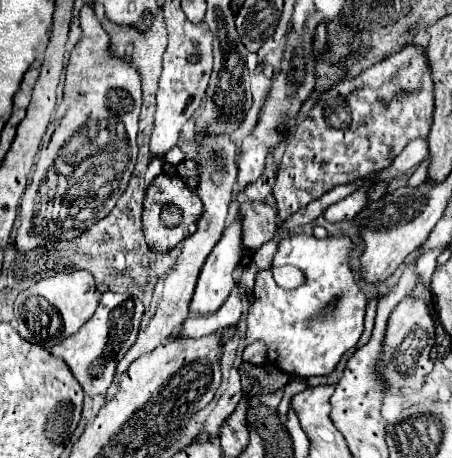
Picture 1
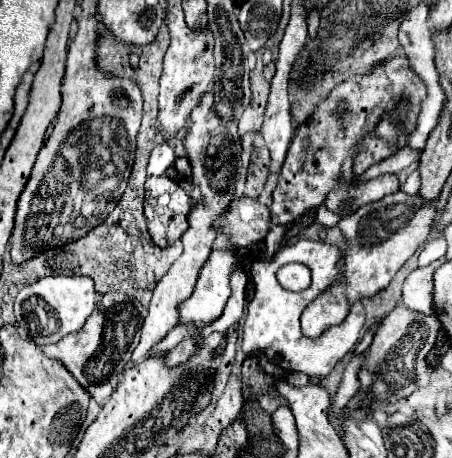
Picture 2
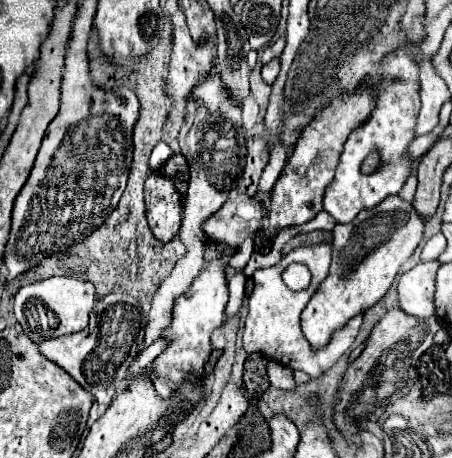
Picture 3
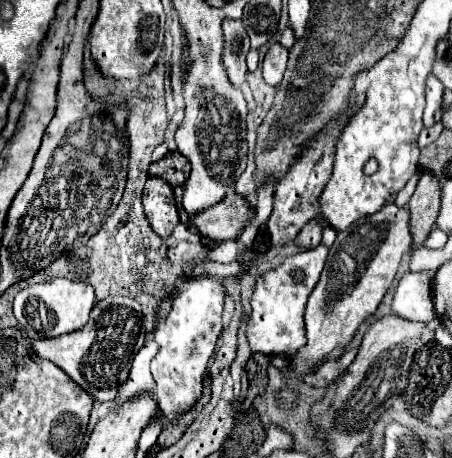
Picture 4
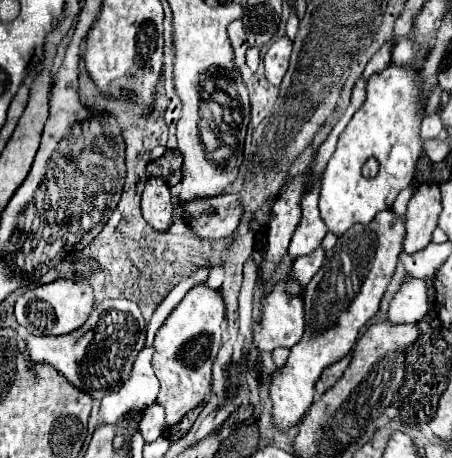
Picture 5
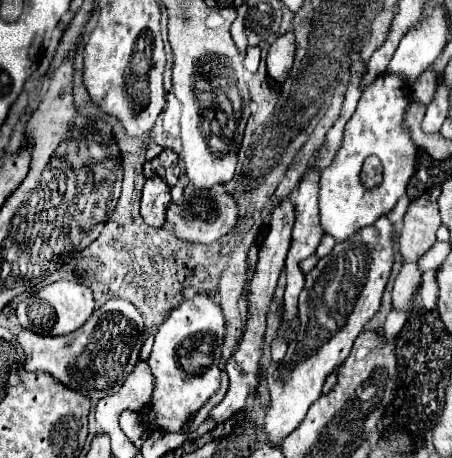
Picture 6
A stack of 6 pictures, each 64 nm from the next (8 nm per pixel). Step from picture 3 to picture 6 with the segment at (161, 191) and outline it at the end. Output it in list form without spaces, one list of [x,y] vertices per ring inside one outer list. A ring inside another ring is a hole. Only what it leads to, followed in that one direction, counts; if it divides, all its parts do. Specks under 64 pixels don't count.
[[[148,178],[142,190],[142,218],[148,226],[162,228],[170,206],[170,186],[160,178]]]

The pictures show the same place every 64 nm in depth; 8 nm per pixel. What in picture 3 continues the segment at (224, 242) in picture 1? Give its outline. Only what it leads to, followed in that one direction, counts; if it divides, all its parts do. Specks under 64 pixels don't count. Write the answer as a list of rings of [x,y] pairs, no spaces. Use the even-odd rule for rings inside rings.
[[[216,258],[200,272],[200,276],[196,276],[192,288],[188,288],[188,294],[180,296],[180,300],[176,300],[174,304],[172,324],[168,326],[168,332],[164,332],[164,336],[172,338],[172,344],[152,362],[152,380],[162,396],[170,396],[176,390],[178,380],[188,378],[190,368],[202,372],[204,360],[210,354],[210,334],[212,330],[222,326],[226,302],[228,302],[226,264],[220,258]]]

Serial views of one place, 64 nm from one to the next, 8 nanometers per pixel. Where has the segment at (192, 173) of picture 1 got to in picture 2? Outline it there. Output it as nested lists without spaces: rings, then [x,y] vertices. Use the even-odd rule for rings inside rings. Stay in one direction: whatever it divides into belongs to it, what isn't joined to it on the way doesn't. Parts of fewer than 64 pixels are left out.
[[[176,158],[174,168],[176,168],[176,172],[182,176],[182,180],[188,180],[188,182],[190,182],[190,178],[192,178],[192,168],[190,168],[188,158]]]

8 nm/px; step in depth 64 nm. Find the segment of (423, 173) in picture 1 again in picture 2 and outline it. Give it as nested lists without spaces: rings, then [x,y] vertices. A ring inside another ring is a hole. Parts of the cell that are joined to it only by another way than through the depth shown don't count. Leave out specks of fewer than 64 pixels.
[[[418,170],[408,176],[408,180],[402,184],[402,190],[404,190],[406,194],[416,194],[416,192],[420,190],[420,172],[418,172]]]

